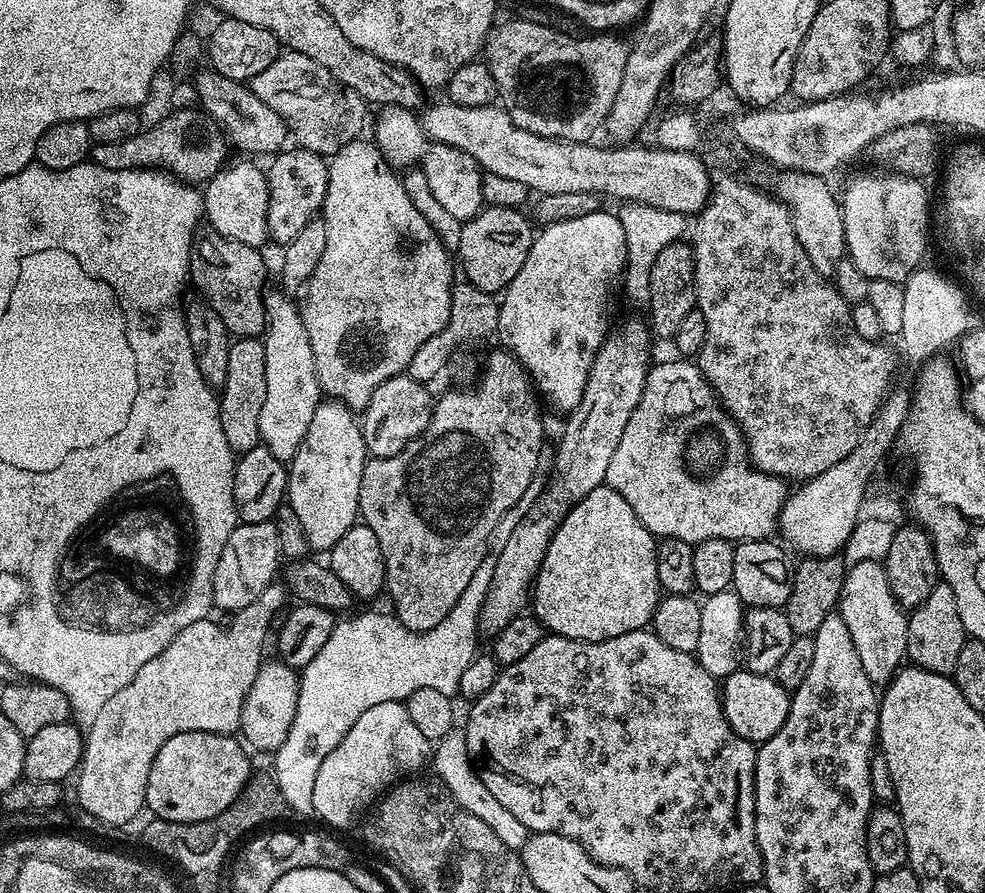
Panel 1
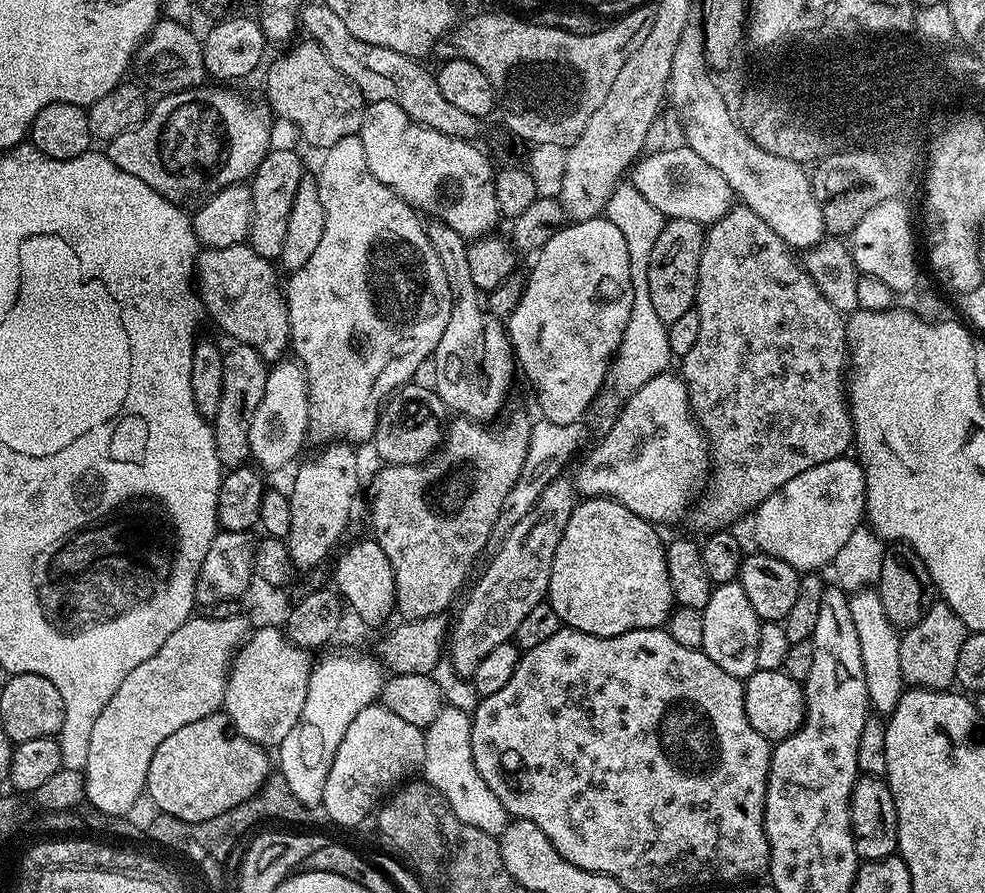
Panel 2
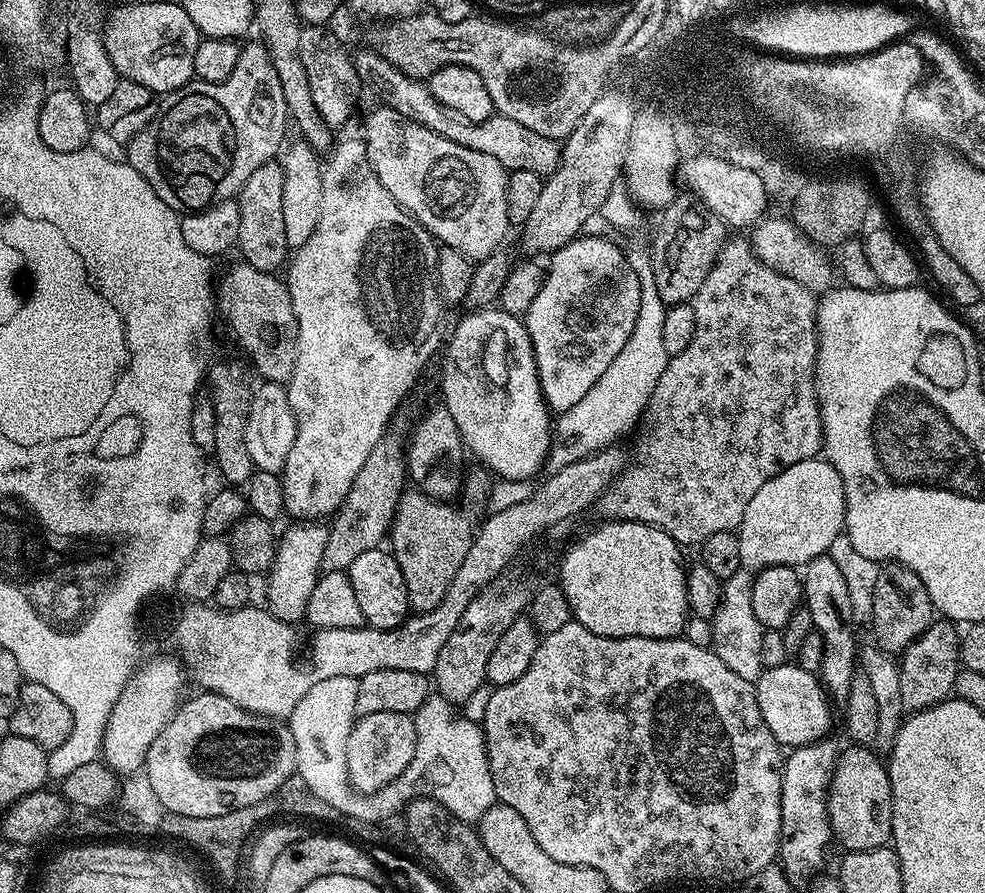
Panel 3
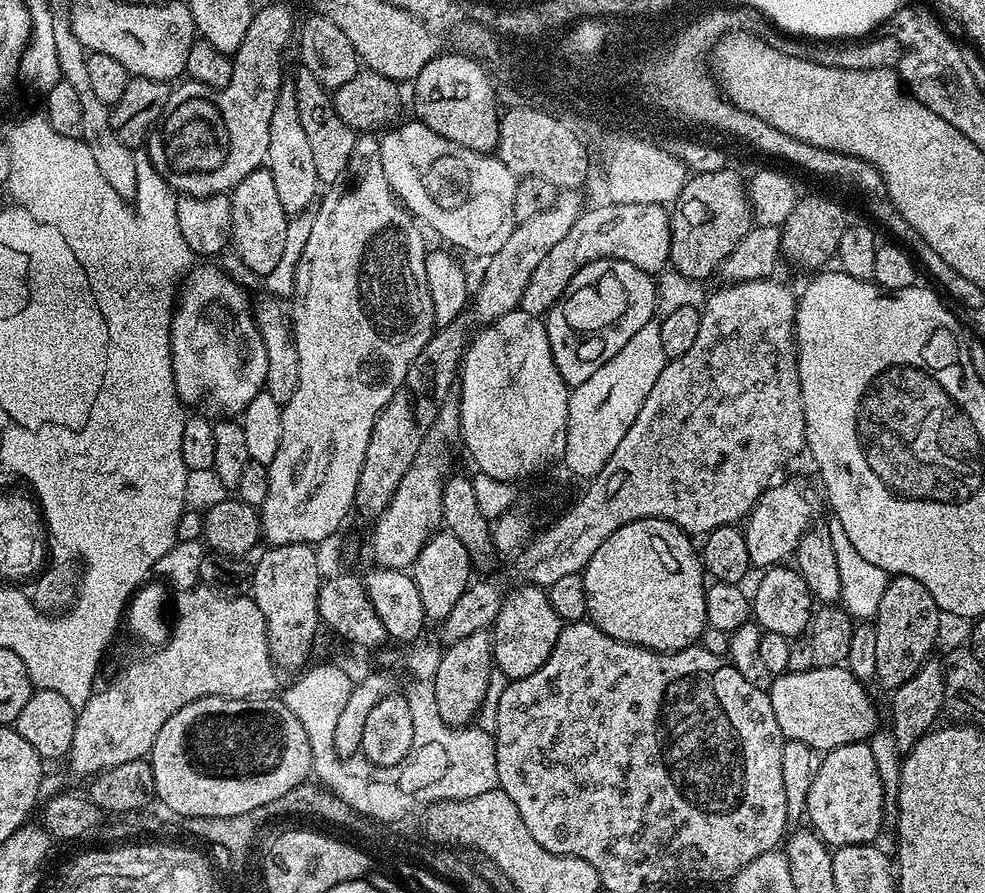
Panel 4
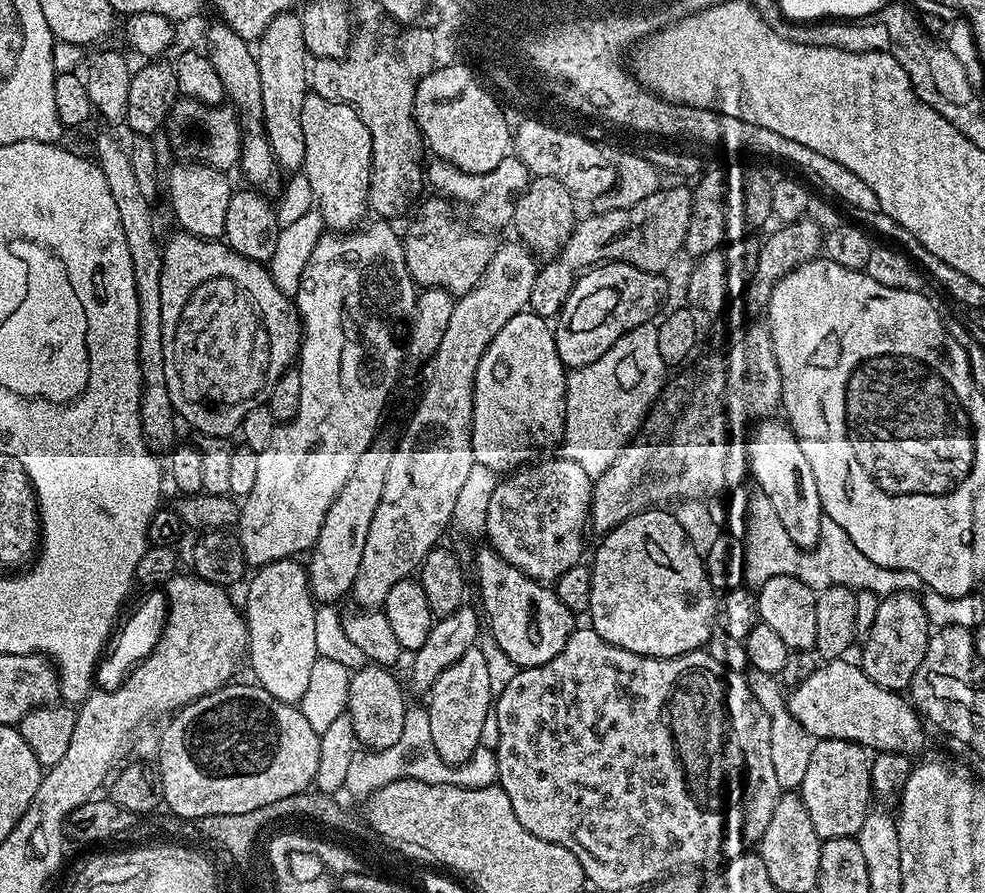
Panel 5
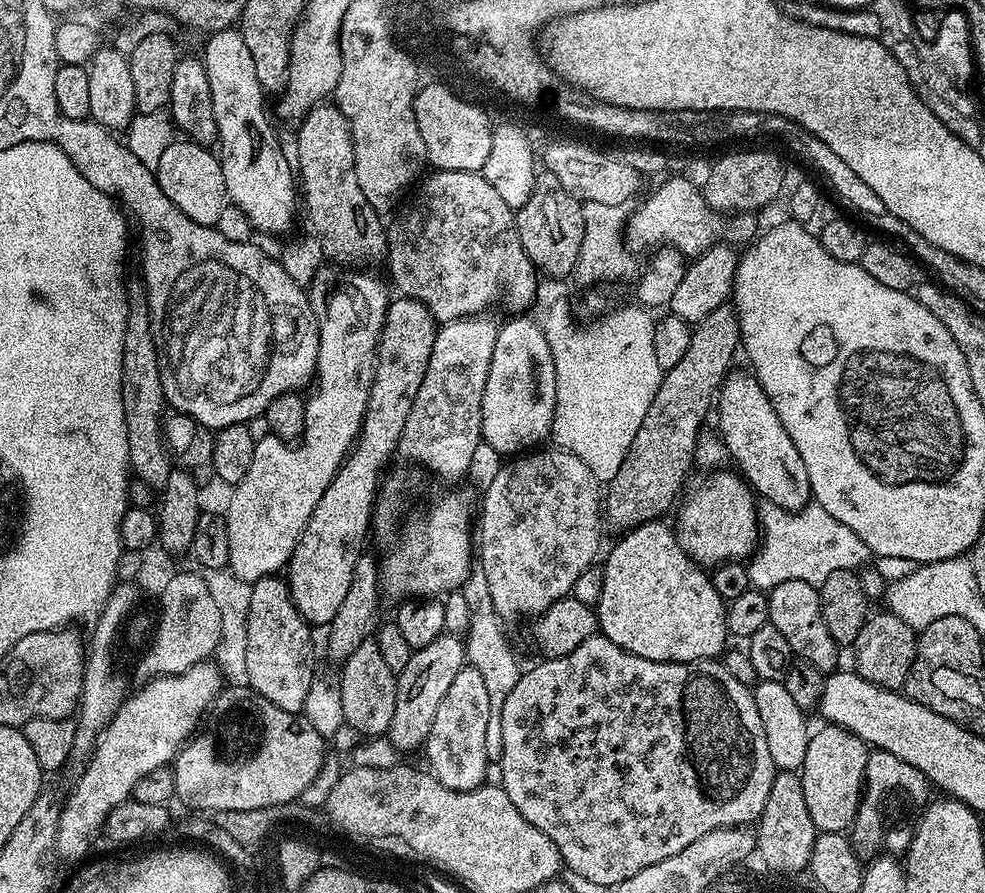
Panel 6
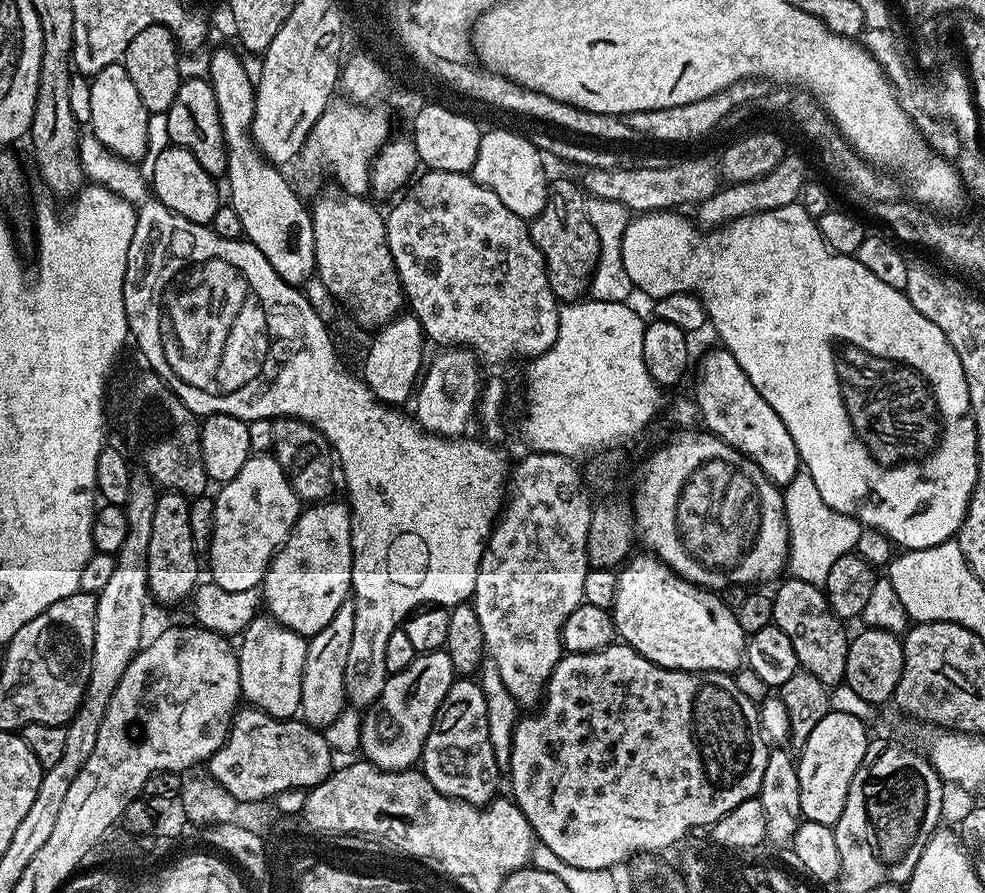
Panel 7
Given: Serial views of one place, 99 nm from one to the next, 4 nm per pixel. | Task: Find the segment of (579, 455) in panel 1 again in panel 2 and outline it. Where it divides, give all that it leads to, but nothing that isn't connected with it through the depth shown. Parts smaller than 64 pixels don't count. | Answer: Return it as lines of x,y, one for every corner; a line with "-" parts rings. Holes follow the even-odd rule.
561,474
534,502
530,514
511,528
499,541
492,561
476,580
468,601
460,608
460,617
454,620
450,641
446,646
447,659
451,660
459,676
471,678
478,670
478,662
494,650
494,646
509,643
515,637
518,626
534,606
545,603
550,586
550,566
554,566
554,550
562,542
566,522
578,503
578,493
571,479

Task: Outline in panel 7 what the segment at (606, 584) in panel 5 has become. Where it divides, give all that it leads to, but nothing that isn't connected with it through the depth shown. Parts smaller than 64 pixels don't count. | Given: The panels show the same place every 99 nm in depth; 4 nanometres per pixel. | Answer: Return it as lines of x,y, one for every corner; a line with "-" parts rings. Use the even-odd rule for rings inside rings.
651,554
633,555
619,569
618,590
611,606
612,621
617,637
642,658
670,670
683,672
727,672
735,673
746,660
746,633
738,626
735,611
715,591
699,588
682,578
670,566
666,566

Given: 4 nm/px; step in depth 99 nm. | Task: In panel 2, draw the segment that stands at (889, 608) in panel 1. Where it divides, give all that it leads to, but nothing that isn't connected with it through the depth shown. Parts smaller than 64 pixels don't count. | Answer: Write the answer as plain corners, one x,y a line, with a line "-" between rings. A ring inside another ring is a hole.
865,586
859,592
851,593
848,601
850,614
854,617
858,642
862,649
862,670
866,674
868,703
881,717
887,718
896,709
906,690
899,654
901,633
892,625
890,618
886,618
886,610
882,607
879,591

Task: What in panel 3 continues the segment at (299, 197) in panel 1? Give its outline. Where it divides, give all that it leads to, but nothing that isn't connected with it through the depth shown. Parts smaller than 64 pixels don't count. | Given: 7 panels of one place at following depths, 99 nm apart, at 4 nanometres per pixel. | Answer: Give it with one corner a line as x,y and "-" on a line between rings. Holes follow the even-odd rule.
276,160
266,162
246,178
246,182
238,193
238,203
240,206
240,217
238,218
238,252
242,255
243,263
254,266
254,270
263,272
279,273
285,267
290,256
290,249
286,242
286,229
282,223
282,166

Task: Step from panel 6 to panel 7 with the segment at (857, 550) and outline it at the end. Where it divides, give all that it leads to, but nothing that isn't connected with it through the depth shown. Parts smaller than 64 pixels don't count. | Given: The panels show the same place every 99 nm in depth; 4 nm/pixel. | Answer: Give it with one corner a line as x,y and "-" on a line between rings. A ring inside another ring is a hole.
799,471
788,484
783,485
784,513
788,519
790,533
790,555
788,557
787,575
793,580
822,586
830,574
830,566
838,558
855,553
858,534
862,526
846,514
838,514
826,504
814,478
806,471

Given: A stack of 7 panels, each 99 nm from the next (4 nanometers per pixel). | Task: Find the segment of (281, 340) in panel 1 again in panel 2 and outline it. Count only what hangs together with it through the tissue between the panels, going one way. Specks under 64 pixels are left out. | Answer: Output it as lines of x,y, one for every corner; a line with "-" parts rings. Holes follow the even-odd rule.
285,358
269,367
262,402
258,402
254,418
250,418
251,459
257,460
255,463
265,473
276,472
286,467
303,450
307,440
308,380
295,359

